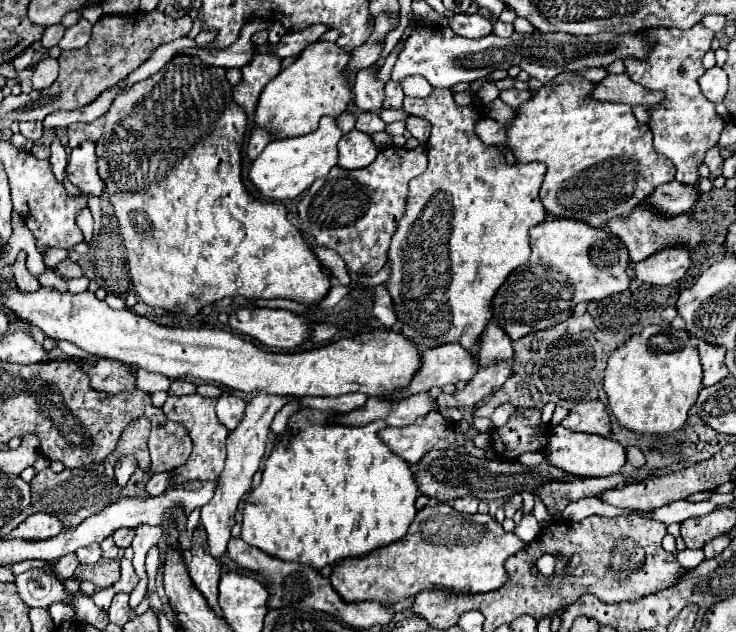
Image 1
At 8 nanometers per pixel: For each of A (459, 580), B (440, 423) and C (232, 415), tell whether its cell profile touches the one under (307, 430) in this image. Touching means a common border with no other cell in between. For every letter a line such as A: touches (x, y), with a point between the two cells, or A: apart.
A: touches (382, 546)
B: touches (392, 450)
C: apart

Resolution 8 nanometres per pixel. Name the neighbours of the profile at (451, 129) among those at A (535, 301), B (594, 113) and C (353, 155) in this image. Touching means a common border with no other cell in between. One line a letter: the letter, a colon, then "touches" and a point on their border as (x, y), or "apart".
A: touches (518, 266)
B: touches (541, 183)
C: apart

